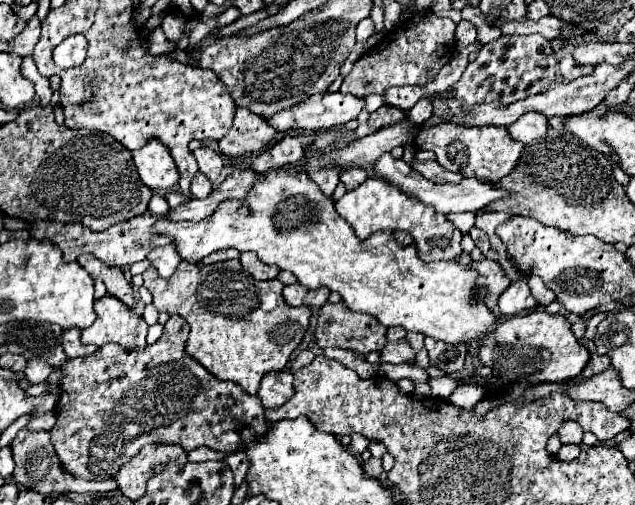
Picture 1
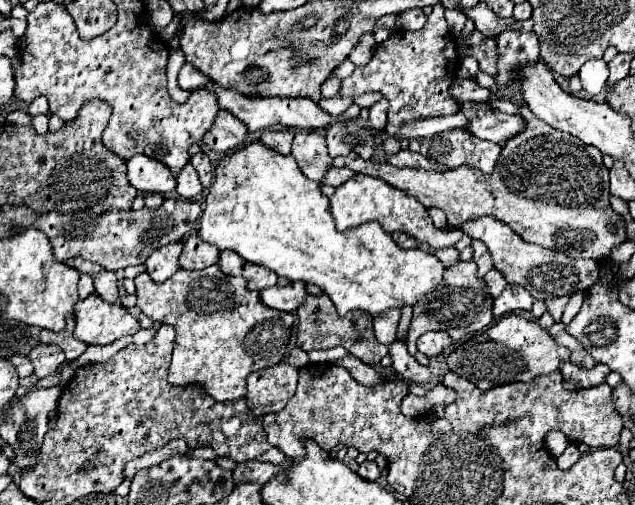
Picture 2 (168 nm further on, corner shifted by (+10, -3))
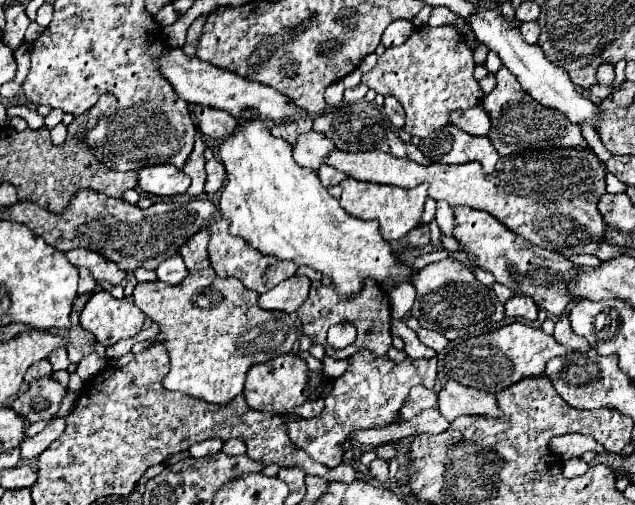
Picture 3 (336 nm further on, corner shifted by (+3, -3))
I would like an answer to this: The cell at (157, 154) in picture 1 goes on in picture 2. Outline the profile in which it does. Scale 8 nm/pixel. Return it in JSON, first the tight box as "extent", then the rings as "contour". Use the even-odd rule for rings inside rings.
{"extent":[126,155,176,195],"contour":[[[134,155],[126,161],[128,165],[128,181],[138,189],[146,193],[160,193],[166,195],[176,189],[176,177],[170,173],[170,169],[150,159],[148,155]]]}

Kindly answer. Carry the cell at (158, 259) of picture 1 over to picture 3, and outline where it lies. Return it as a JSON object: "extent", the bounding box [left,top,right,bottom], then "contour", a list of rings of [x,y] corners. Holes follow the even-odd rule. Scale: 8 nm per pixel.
{"extent":[155,255,189,285],"contour":[[[173,255],[167,261],[163,261],[155,269],[155,273],[157,273],[159,281],[163,281],[167,285],[179,285],[189,275],[189,271],[187,271],[187,267],[185,267],[185,263],[183,263],[183,259],[179,255]]]}

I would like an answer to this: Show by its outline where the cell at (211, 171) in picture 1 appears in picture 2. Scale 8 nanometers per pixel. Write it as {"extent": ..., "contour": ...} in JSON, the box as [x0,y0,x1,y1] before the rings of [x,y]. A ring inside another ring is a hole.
{"extent":[190,151,212,187],"contour":[[[200,151],[200,153],[196,153],[196,155],[190,157],[190,163],[192,163],[194,169],[198,171],[200,183],[202,183],[204,187],[210,187],[210,183],[212,183],[212,161],[210,161],[210,157]]]}

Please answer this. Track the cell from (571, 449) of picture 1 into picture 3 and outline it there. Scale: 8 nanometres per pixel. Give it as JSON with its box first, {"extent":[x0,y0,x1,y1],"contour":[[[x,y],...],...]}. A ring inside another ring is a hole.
{"extent":[563,459,589,477],"contour":[[[569,459],[563,461],[563,475],[565,477],[579,477],[589,469],[589,465],[585,465],[581,459]]]}

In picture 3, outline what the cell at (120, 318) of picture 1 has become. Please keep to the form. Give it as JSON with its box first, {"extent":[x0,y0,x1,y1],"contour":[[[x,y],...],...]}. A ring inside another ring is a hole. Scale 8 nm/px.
{"extent":[81,291,145,347],"contour":[[[107,291],[95,293],[81,313],[81,327],[91,331],[103,347],[137,335],[143,329],[143,321],[145,315],[133,301],[115,299]]]}

